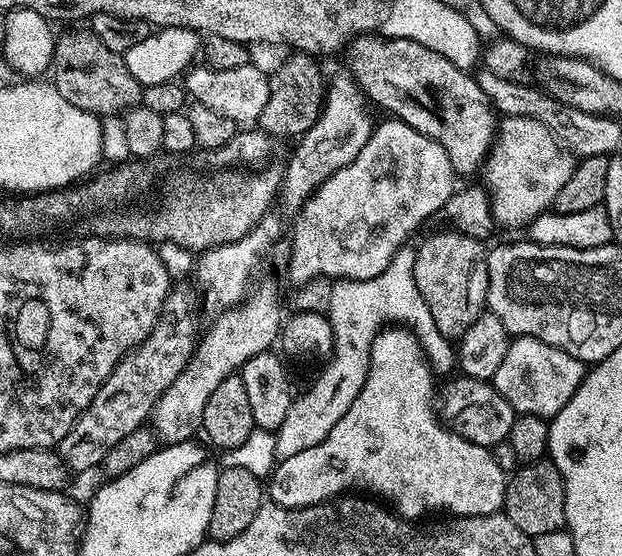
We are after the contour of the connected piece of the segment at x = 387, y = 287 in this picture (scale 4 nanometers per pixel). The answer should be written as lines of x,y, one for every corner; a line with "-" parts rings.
404,247
393,255
389,267
381,271
381,275
373,275
373,279
364,281
336,280
332,287
332,299
326,316
331,319
333,331
333,353
319,378
291,402
285,415
285,423
277,430
257,429
241,443
241,447
226,450
226,464
241,467
254,477
266,478
279,461
289,459
289,455
298,455
309,447
317,447
333,427
337,427
337,419
353,407
353,399
363,390
365,379
369,375
369,359
373,339
386,323
404,323
413,330
423,346
423,352
436,374
454,374
457,369
457,349
452,338
441,335
437,331
437,323
433,323
433,315
429,315
429,307
425,307
425,299
421,299
421,291
417,291
417,279
413,279
413,263
415,249

